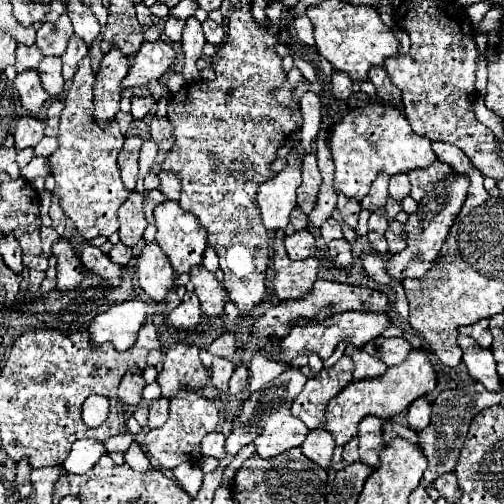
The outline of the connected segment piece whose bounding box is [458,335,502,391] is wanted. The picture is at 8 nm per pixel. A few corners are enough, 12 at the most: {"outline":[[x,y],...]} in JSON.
{"outline":[[458,337],[462,361],[474,381],[500,391],[502,379],[490,349]]}

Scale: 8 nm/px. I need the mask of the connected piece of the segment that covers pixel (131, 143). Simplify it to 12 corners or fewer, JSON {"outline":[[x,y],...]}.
{"outline":[[126,137],[118,167],[126,189],[138,181],[140,137]]}

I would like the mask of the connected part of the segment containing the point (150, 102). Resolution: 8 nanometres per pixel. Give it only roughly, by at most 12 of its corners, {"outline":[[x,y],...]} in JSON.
{"outline":[[132,97],[132,115],[146,117],[154,109],[152,97]]}

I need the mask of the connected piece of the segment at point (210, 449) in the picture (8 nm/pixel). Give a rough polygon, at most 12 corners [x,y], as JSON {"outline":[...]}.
{"outline":[[218,431],[202,441],[202,455],[224,459],[226,437]]}

